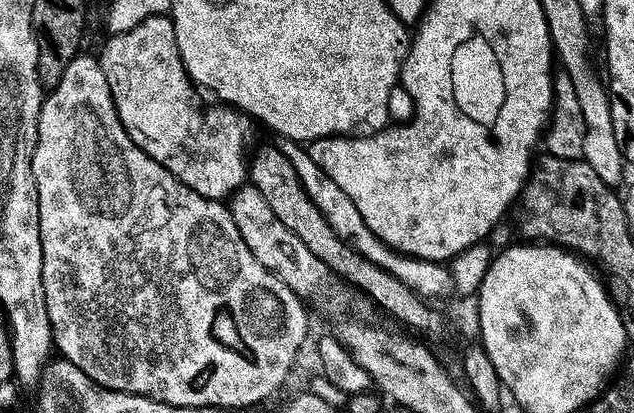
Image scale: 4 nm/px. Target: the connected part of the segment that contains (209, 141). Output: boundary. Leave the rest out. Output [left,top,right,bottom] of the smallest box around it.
[99,17,249,203]

